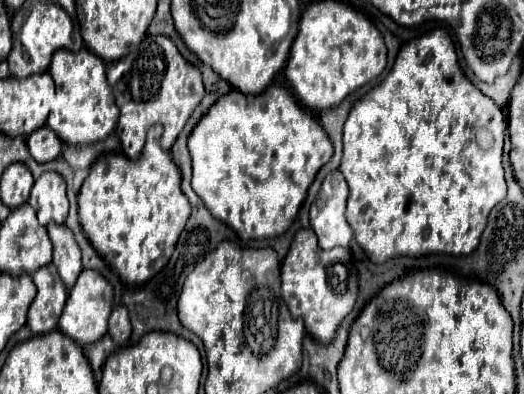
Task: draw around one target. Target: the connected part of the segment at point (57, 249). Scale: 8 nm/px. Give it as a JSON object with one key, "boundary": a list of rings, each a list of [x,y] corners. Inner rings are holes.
{"boundary":[[[49,223],[47,231],[53,241],[53,263],[57,265],[59,277],[65,283],[65,287],[71,289],[75,285],[79,273],[83,271],[81,249],[79,249],[73,233],[69,233],[69,229],[65,225]]]}

